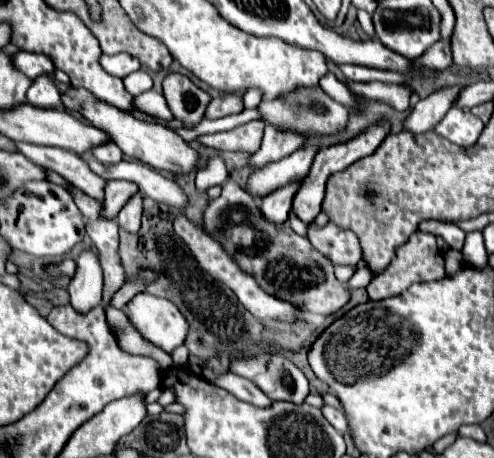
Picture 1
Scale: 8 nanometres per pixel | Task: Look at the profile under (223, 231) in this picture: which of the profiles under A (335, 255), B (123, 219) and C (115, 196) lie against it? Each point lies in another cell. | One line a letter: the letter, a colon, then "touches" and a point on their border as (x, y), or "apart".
A: touches (319, 251)
B: apart
C: apart

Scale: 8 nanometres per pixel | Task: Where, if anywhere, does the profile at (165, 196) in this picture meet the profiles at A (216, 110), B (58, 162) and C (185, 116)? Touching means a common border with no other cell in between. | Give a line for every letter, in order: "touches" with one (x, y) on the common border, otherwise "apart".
A: apart
B: touches (92, 169)
C: apart

